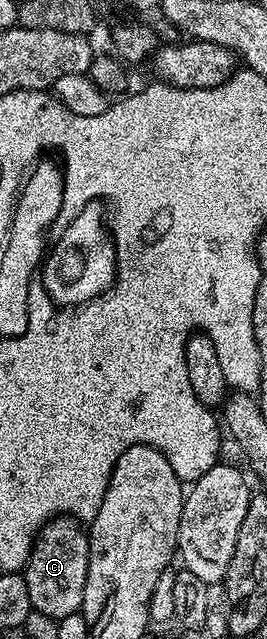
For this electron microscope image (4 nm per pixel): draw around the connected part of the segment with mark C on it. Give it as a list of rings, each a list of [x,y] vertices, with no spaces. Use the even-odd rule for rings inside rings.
[[[66,515],[54,516],[47,521],[34,540],[29,560],[23,569],[33,610],[51,614],[51,618],[58,621],[67,618],[67,614],[81,612],[85,603],[83,590],[87,586],[88,569],[89,534],[82,521]]]

